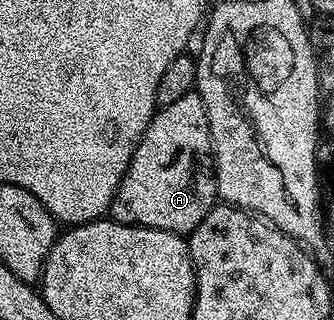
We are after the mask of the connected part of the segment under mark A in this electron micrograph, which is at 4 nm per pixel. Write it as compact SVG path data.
M199 93L178 97L174 105L160 107L153 115L112 198L111 218L138 227L191 233L217 199L206 105Z

